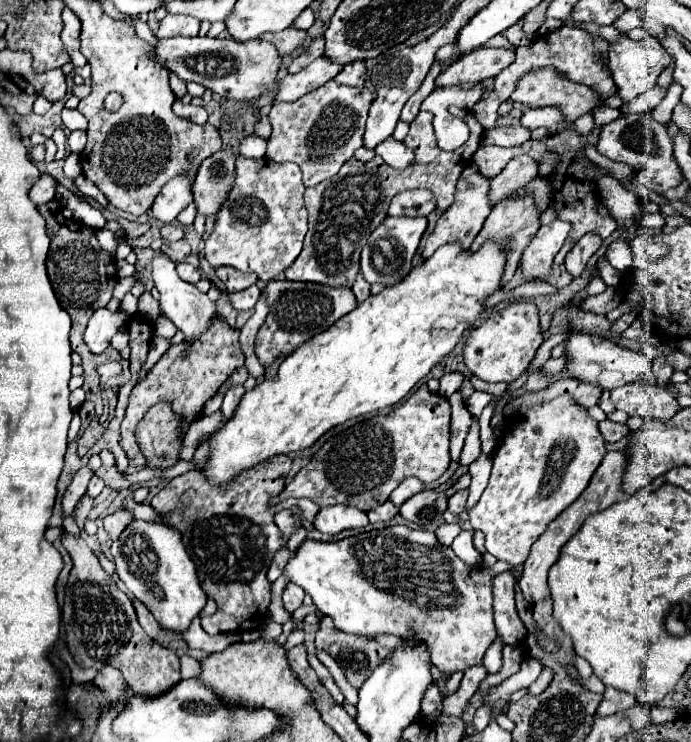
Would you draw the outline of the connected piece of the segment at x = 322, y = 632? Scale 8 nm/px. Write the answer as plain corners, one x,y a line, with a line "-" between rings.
326,616
320,618
316,646
328,650
336,660
340,660
340,666
354,688
360,688
370,672
390,656
390,650
382,648
374,638
344,634
336,630
332,620

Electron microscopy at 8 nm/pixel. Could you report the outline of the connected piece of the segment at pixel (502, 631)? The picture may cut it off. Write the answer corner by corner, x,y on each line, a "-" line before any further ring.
502,572
494,576
494,624
502,644
520,644
526,638
526,628
514,608
514,576

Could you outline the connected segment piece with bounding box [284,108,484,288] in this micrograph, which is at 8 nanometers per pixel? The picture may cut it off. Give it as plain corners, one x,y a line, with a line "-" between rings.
450,108
450,112
454,116
460,116
470,126
470,138
458,150
440,150
434,140
432,112
420,112
416,120
410,124
410,132
406,136
406,146
410,146
416,152
412,168
394,170
380,156
374,156
370,162
350,158
332,180
326,180
304,192
304,202
308,210
308,234
298,260
294,260
294,264
284,272
286,280
316,282
332,288
352,288
360,272
360,252
370,232
374,232
374,228
382,224
382,220
386,218
390,200
396,194
414,188
428,188
438,198
438,210
444,212
452,206
456,182
462,170
472,162
472,154
480,146
484,128
478,124
478,120
474,120
474,114
470,110

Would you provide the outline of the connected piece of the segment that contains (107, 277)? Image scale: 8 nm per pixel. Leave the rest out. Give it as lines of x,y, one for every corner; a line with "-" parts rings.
50,200
42,206
38,206
40,214
44,216
46,220
46,226
48,226
48,236
52,240
50,244
50,252
48,252
48,258
46,258
46,266
48,266
48,276
50,276
50,282
52,282
52,288
56,292
56,298
60,302
60,306
72,316
72,332
70,332
70,344
72,344
72,350
78,352
82,356
82,366
84,366
84,392
86,392
86,400
92,400
95,405
96,416
92,420
90,426
84,430
84,434
80,436
78,440
78,456
84,456
94,444
96,440
104,434
104,424
98,422
99,416
103,411
102,392
98,388
98,374
96,374
96,366
98,364
104,364
104,362
118,361
125,364
125,370
122,374
113,378
113,387
120,388
131,379
131,372
129,367
129,360
123,360
116,349
111,346
107,350
100,354
92,354
88,350
88,346
84,344
82,340
82,328
86,328
86,322
88,318
102,306
106,306
112,298
112,288
118,280
116,276
116,262
114,258
104,252
94,236
94,232
84,226
84,224
78,224
76,220
68,220
62,216
62,204
58,204
58,200

